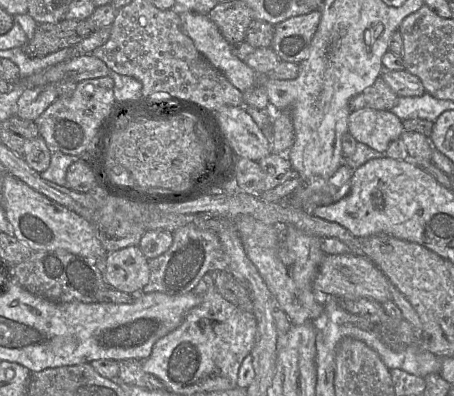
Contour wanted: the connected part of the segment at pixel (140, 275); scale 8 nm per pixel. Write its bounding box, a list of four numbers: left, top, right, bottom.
[105,246,149,294]

